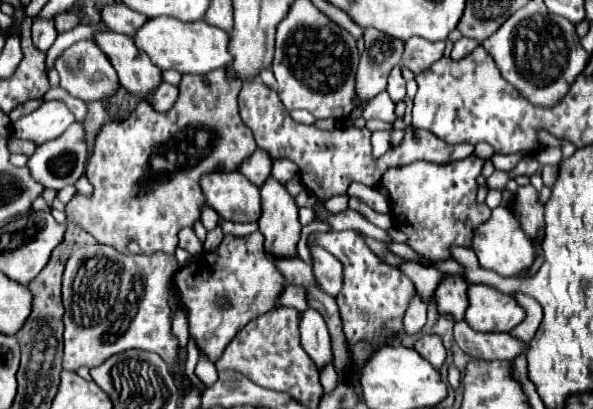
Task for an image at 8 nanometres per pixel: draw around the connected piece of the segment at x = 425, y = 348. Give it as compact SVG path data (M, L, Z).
M426 334L426 336L418 338L416 344L414 344L414 350L416 350L422 358L426 358L436 370L438 370L438 368L444 364L444 360L446 360L446 348L444 348L442 338L440 338L438 334Z

